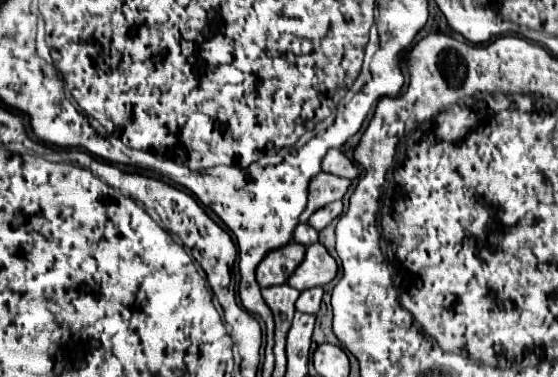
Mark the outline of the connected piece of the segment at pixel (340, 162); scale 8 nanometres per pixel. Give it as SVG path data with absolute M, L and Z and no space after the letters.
M329 149L325 159L323 159L323 171L339 175L339 177L347 177L347 179L355 179L359 175L359 167L349 161L339 149Z

